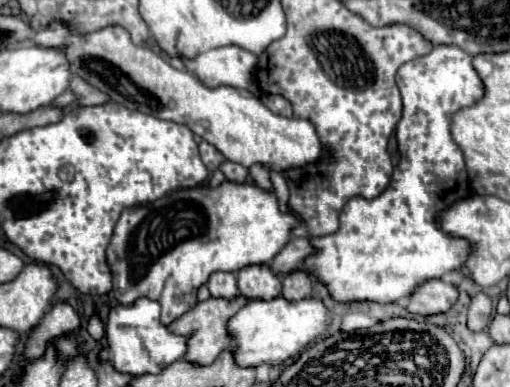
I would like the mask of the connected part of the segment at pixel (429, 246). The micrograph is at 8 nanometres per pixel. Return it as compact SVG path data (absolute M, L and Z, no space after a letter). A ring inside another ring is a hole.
M436 45L428 55L422 55L404 63L396 73L396 83L404 99L404 113L396 129L396 139L398 139L402 159L400 159L400 165L394 169L392 183L376 199L368 201L364 197L354 197L352 201L348 201L340 213L340 229L328 237L310 239L312 245L318 249L318 253L304 261L304 269L314 279L320 279L322 283L326 283L330 295L336 301L394 303L394 301L406 299L424 281L440 279L444 273L458 271L466 263L472 249L468 239L446 235L438 223L438 215L446 207L450 207L458 199L468 197L472 193L464 155L460 147L454 143L450 133L452 117L462 107L472 107L476 101L484 97L484 83L480 81L472 65L472 55L468 55L456 45Z

